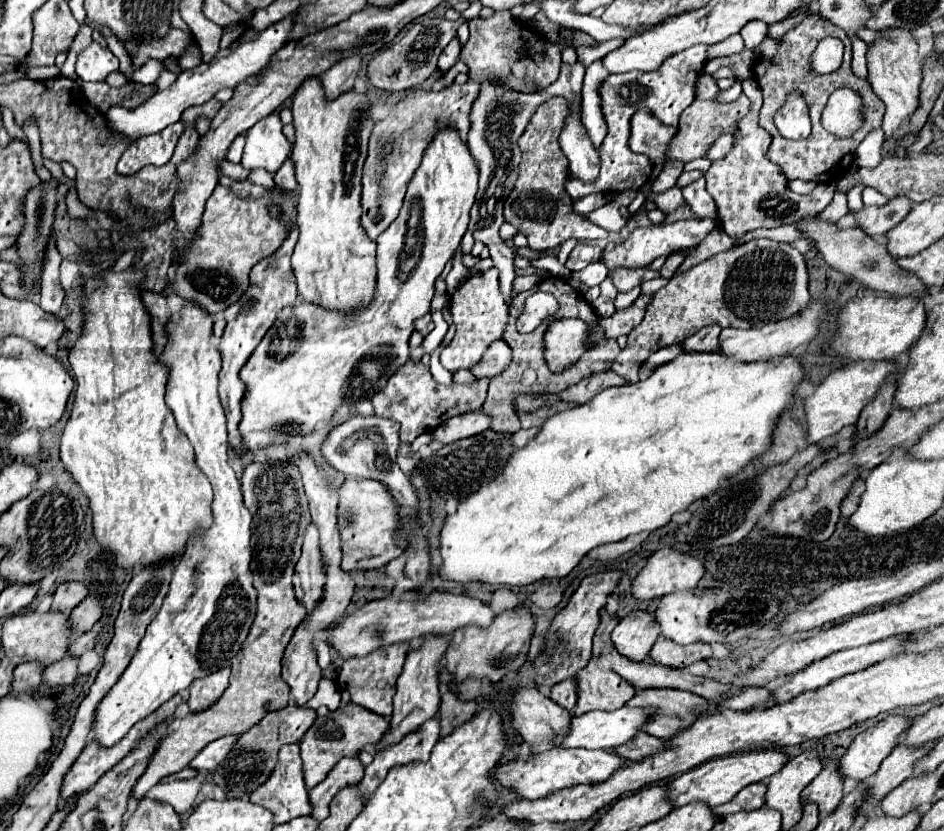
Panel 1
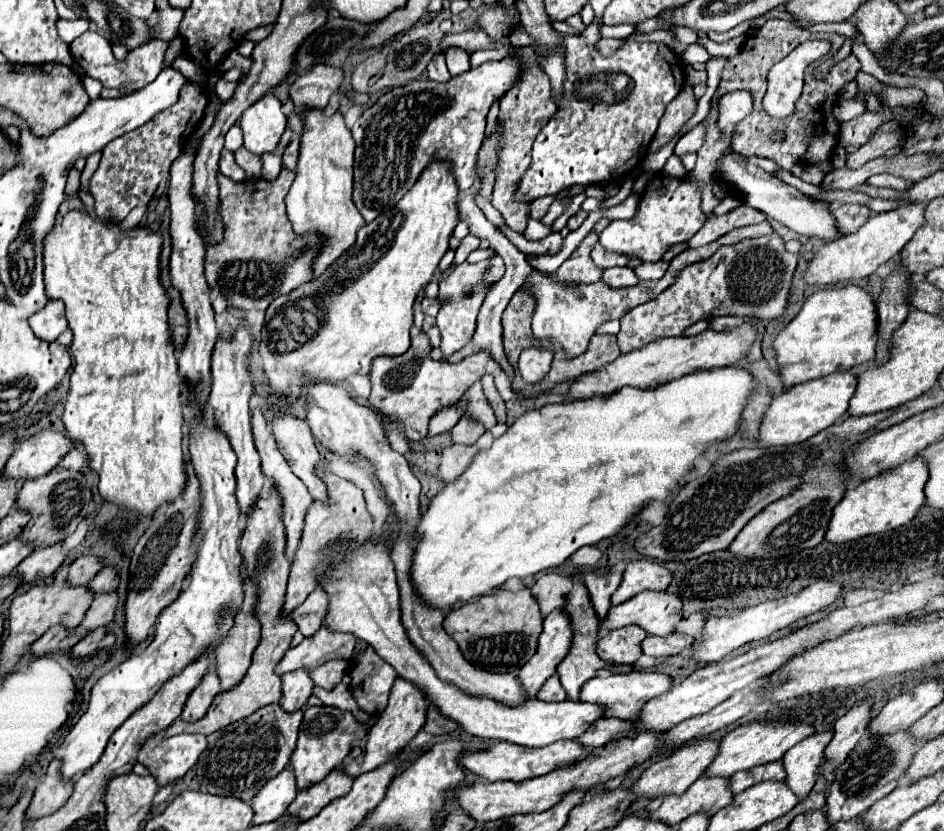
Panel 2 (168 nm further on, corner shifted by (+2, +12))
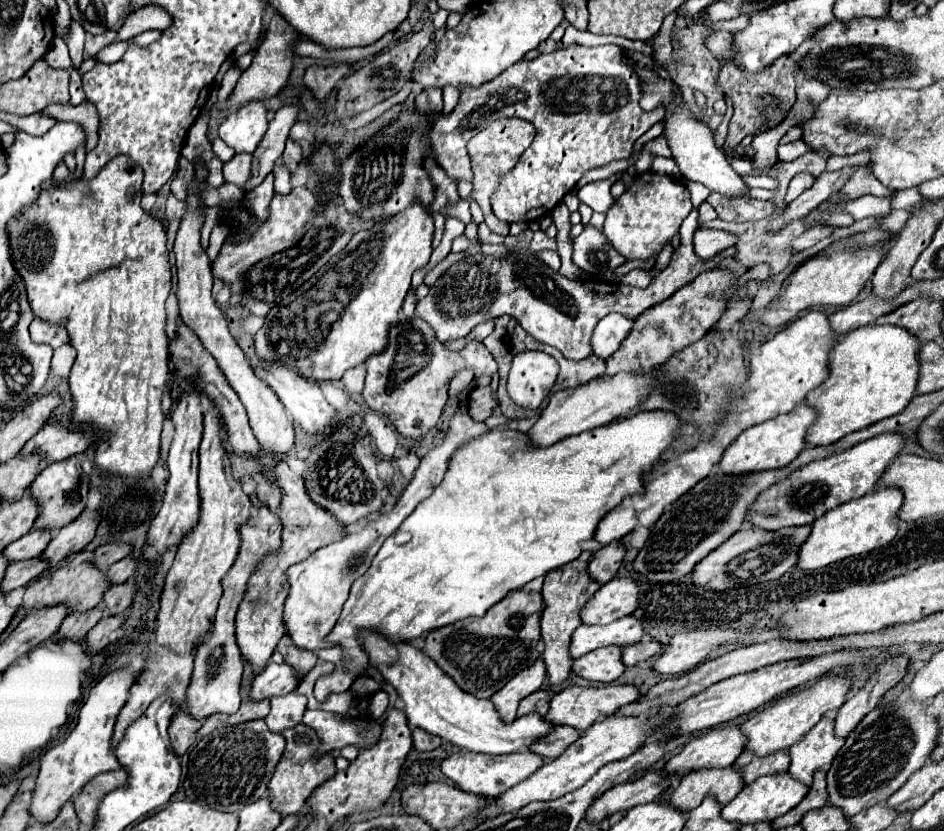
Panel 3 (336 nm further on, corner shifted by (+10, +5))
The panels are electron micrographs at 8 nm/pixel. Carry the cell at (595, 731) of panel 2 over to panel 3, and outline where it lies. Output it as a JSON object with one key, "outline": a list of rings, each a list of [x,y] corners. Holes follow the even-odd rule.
{"outline":[[[556,727],[556,729],[552,729],[552,733],[548,733],[548,737],[544,737],[544,741],[536,741],[536,745],[532,745],[530,751],[544,759],[556,759],[578,737],[580,737],[580,731],[576,731],[572,727]]]}

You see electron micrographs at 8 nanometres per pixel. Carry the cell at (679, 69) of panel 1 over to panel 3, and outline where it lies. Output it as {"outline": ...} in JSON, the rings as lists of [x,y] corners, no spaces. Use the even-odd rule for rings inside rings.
{"outline":[[[570,45],[532,61],[522,59],[490,83],[478,89],[466,89],[456,109],[448,117],[440,115],[432,127],[408,103],[396,123],[388,125],[366,147],[342,161],[340,195],[344,205],[362,219],[400,213],[412,199],[430,205],[434,187],[422,167],[422,155],[432,153],[454,181],[470,181],[472,171],[466,143],[480,129],[504,115],[534,123],[536,137],[516,167],[502,177],[492,195],[492,211],[506,223],[528,223],[546,217],[588,169],[616,159],[628,159],[634,141],[662,119],[660,111],[648,113],[640,109],[640,81],[620,61],[622,53],[624,49],[618,45]]]}

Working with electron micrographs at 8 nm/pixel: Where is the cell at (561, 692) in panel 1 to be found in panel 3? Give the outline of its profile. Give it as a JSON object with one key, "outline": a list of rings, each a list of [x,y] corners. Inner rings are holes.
{"outline":[[[536,691],[536,693],[530,693],[528,697],[524,697],[524,701],[520,701],[518,717],[524,717],[526,713],[542,713],[542,715],[546,715],[548,709],[550,709],[550,693]]]}

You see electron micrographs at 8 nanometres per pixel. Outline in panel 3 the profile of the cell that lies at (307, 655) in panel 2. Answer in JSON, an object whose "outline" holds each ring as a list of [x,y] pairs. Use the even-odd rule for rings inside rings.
{"outline":[[[270,663],[260,675],[252,679],[250,699],[260,701],[260,699],[270,699],[270,697],[292,693],[296,689],[296,681],[298,681],[296,673],[292,671],[290,665]]]}

